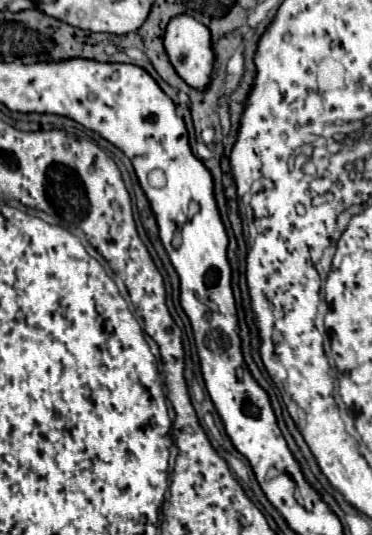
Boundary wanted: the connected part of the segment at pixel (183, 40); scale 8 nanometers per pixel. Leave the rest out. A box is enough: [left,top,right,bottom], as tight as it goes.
[165,16,213,90]

